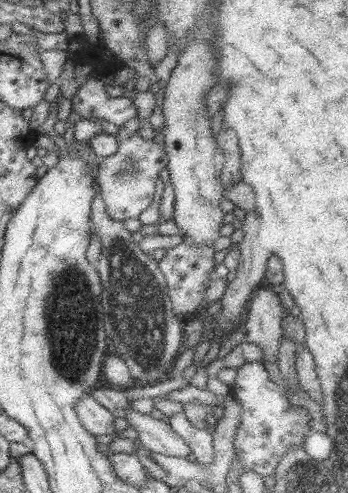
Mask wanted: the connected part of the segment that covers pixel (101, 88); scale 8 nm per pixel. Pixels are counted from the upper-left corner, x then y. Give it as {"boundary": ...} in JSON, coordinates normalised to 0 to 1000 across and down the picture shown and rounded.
{"boundary":[[[267,154],[244,170],[224,176],[201,203],[201,223],[233,239],[284,239],[319,247],[330,256],[359,252],[365,243],[391,239],[394,221],[376,201],[359,197],[313,197],[302,189],[302,170],[284,154]]]}

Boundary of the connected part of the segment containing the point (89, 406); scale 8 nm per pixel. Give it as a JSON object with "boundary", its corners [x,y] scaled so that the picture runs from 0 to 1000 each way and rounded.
{"boundary":[[[241,801],[218,813],[216,842],[227,858],[247,868],[264,884],[316,882],[328,878],[328,846],[284,822],[259,801]]]}

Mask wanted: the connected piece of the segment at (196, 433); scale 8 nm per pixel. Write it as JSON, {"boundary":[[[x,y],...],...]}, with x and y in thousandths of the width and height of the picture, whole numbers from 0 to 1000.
{"boundary":[[[526,838],[491,844],[486,862],[532,895],[532,903],[555,919],[566,943],[601,947],[612,939],[609,880],[601,874],[549,864]]]}

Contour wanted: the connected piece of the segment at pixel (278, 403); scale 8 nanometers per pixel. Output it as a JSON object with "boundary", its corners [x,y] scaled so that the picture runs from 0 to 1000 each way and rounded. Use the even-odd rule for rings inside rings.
{"boundary":[[[704,734],[675,748],[661,799],[687,813],[698,836],[670,888],[672,923],[681,923],[698,957],[733,957],[753,968],[787,959],[819,917],[871,897],[894,876],[894,848],[876,830],[842,828],[830,819],[819,791],[773,771],[767,746],[753,734]]]}

